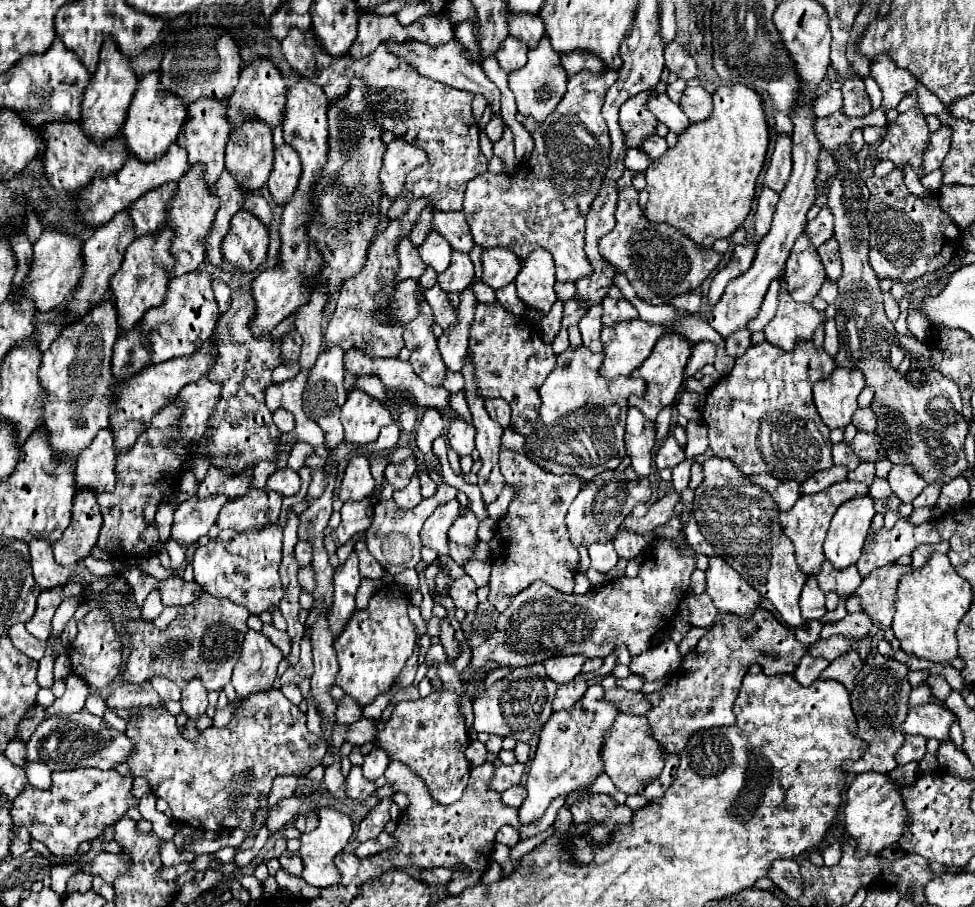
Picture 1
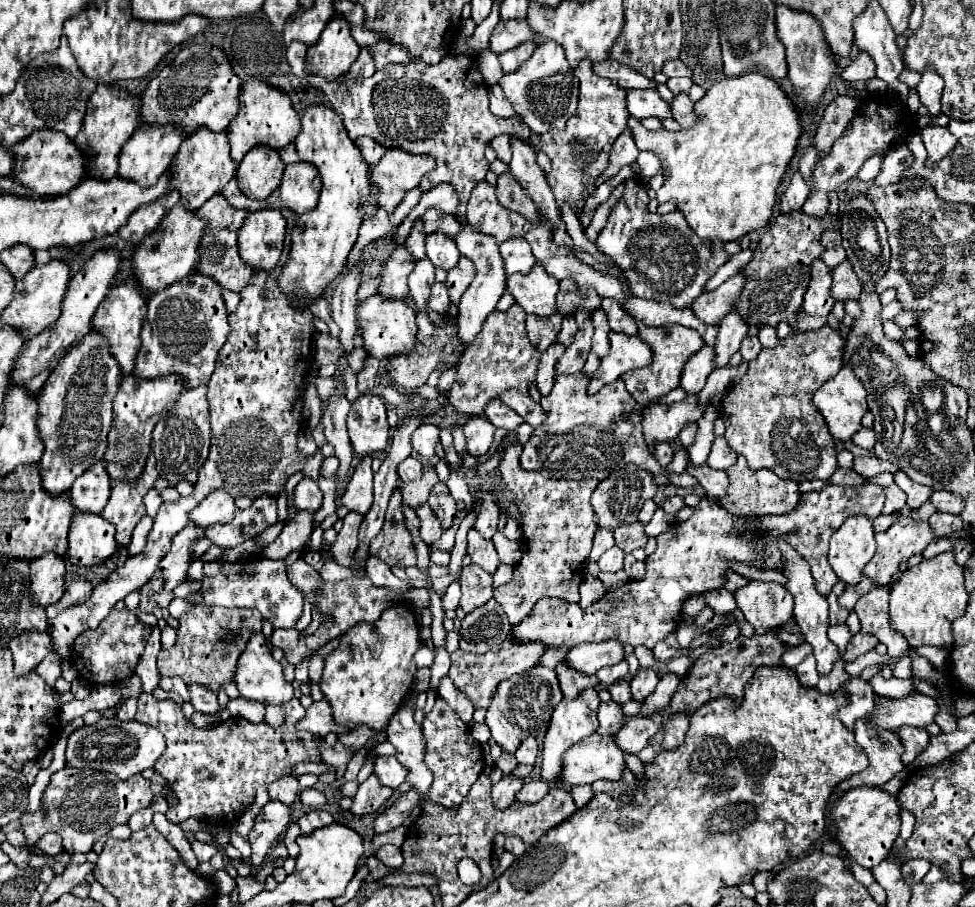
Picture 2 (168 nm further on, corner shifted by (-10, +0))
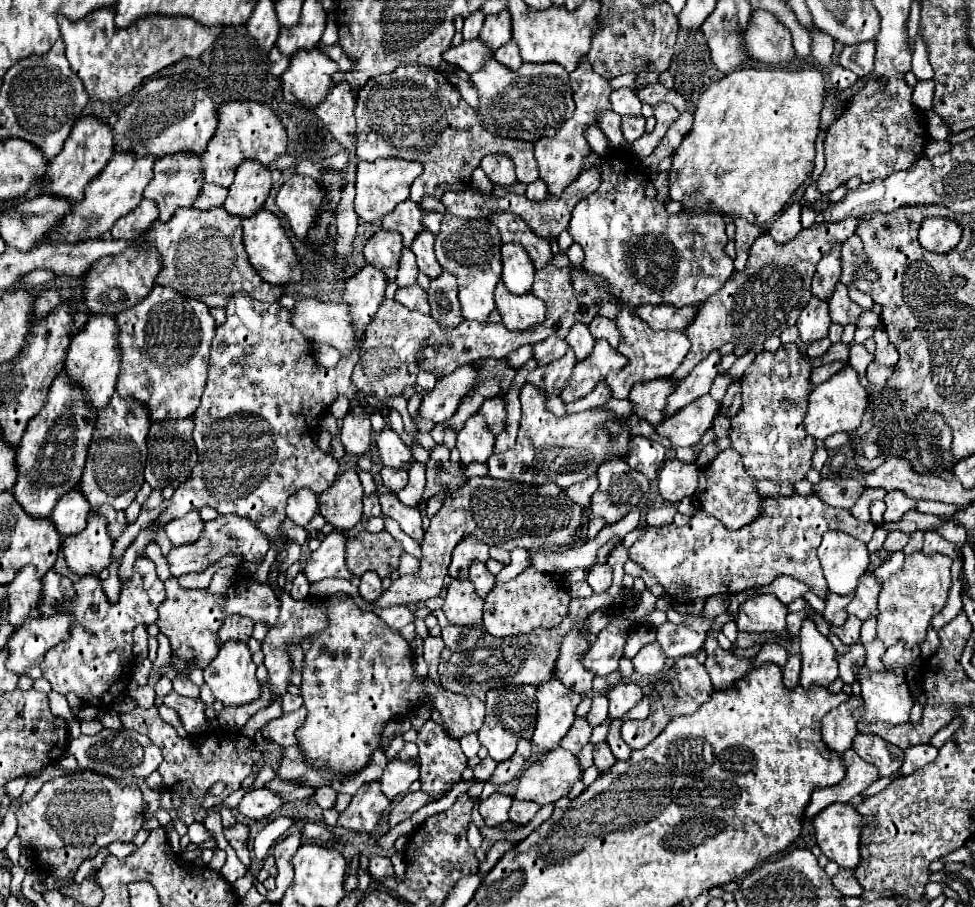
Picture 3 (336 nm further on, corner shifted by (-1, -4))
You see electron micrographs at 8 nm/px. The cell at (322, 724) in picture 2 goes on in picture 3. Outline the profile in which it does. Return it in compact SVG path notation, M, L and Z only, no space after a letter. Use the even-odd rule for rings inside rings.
M301 706L299 710L295 710L291 714L285 714L285 716L277 718L277 720L271 720L263 728L263 738L271 738L281 746L297 744L295 732L297 732L297 728L303 726L305 718L307 718L307 710L305 710L305 706Z

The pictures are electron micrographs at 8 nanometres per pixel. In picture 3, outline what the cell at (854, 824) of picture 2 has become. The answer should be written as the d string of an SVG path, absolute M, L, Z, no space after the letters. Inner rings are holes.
M831 804L813 818L813 826L815 826L817 846L829 860L833 860L841 868L849 868L849 870L855 870L859 866L859 862L861 862L861 830L865 826L865 816L857 814L855 806Z

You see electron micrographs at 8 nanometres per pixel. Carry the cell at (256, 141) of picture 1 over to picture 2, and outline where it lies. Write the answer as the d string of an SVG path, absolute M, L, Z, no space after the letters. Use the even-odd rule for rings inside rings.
M256 146L242 158L236 170L238 188L252 200L266 200L282 180L284 162L280 154L266 146Z

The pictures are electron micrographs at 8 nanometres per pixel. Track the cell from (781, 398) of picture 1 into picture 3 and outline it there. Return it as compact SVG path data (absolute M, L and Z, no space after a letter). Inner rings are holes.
M795 342L781 344L777 352L757 354L755 360L745 370L741 378L743 402L739 412L733 418L729 418L731 422L729 438L731 438L731 448L741 454L745 470L753 478L771 480L777 484L783 484L783 482L795 484L799 480L805 480L805 474L811 470L811 458L817 446L815 446L815 438L809 436L809 432L803 426L803 416L807 412L807 398L813 390L811 372L813 372L813 358L803 354Z

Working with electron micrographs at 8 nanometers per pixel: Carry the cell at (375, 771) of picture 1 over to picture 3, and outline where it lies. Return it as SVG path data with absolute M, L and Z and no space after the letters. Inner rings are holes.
M391 760L385 770L383 776L379 780L383 794L393 800L399 794L405 794L409 790L409 786L419 778L419 766L413 766L409 762L401 762L401 760Z

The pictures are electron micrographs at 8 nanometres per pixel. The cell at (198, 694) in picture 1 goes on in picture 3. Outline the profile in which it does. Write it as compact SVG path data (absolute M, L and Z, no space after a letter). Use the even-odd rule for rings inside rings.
M171 690L165 698L163 704L177 710L179 718L185 726L185 730L191 736L197 736L201 732L205 732L209 728L209 722L205 718L205 704L201 700L193 700L193 698L185 698L181 694L177 694L175 690Z

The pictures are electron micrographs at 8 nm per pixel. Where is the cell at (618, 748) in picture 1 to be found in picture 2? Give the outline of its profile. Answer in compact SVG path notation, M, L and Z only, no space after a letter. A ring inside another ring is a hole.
M592 734L562 756L560 786L584 786L600 778L620 780L624 768L624 750L614 744L614 736Z

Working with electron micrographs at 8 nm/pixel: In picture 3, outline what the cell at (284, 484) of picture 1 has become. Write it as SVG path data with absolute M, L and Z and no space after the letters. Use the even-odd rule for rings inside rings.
M297 490L295 494L289 496L287 502L287 518L293 520L299 526L307 526L311 522L311 518L317 512L317 494L313 494L311 490Z

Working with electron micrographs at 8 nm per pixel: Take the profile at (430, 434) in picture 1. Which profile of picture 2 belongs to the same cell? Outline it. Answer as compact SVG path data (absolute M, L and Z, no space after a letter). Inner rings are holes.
M434 424L420 426L410 438L412 450L416 450L416 454L422 456L422 458L434 458L434 446L438 442L438 432L440 430Z

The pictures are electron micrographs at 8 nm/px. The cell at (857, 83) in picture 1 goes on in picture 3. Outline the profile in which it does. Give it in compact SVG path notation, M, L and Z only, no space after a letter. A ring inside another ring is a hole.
M861 42L859 46L843 46L839 64L857 76L865 76L873 72L873 56L875 42Z

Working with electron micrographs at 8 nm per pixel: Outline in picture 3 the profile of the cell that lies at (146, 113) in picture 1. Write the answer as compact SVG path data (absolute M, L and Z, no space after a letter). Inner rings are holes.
M115 152L109 164L101 170L101 174L93 178L85 188L85 200L73 204L71 214L67 214L63 224L53 230L49 242L77 242L79 238L99 238L105 230L113 226L117 218L139 206L139 202L143 200L143 190L153 178L155 160L157 156Z

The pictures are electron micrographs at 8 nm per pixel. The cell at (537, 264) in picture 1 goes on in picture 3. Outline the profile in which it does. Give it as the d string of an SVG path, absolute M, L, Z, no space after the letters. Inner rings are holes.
M503 282L497 284L495 304L509 330L527 330L545 320L545 302L541 302L541 298L533 292L521 296L511 294Z

